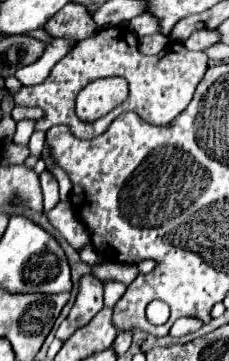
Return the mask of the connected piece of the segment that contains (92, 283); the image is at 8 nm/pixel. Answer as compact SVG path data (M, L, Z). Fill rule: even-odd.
M85 274L79 280L79 292L69 316L57 330L59 340L67 340L77 328L85 326L103 308L103 282L93 274Z

